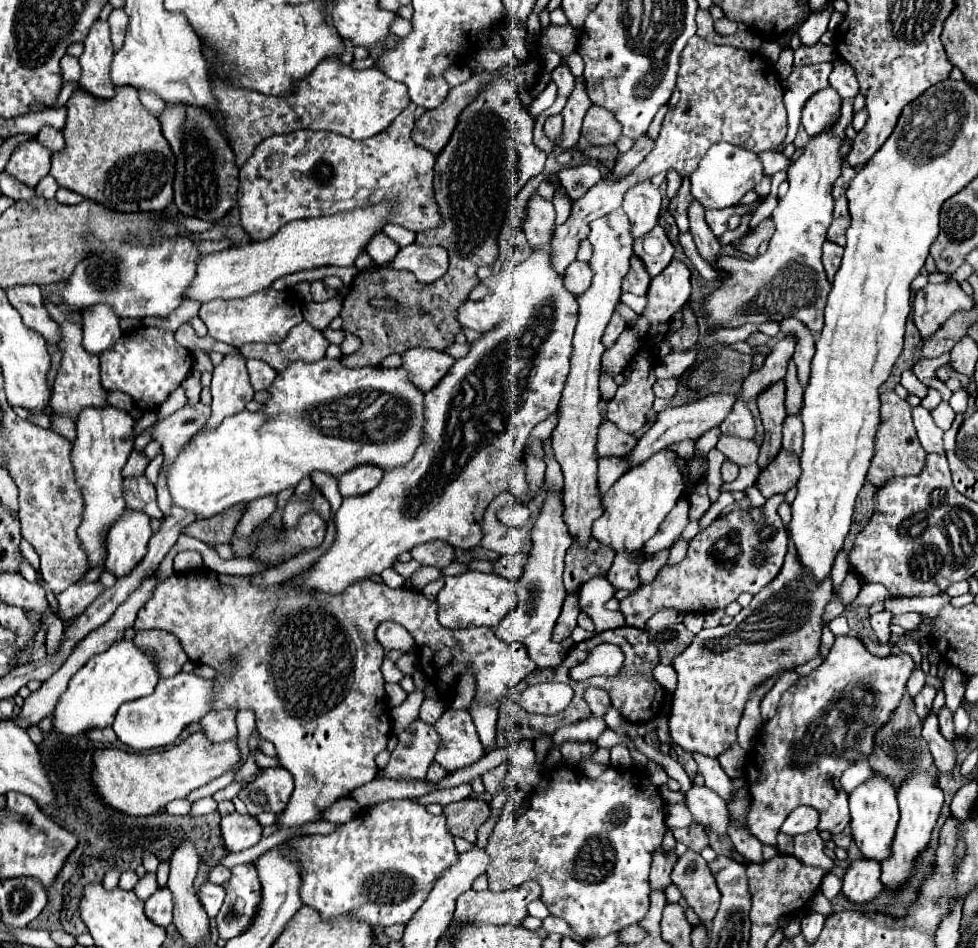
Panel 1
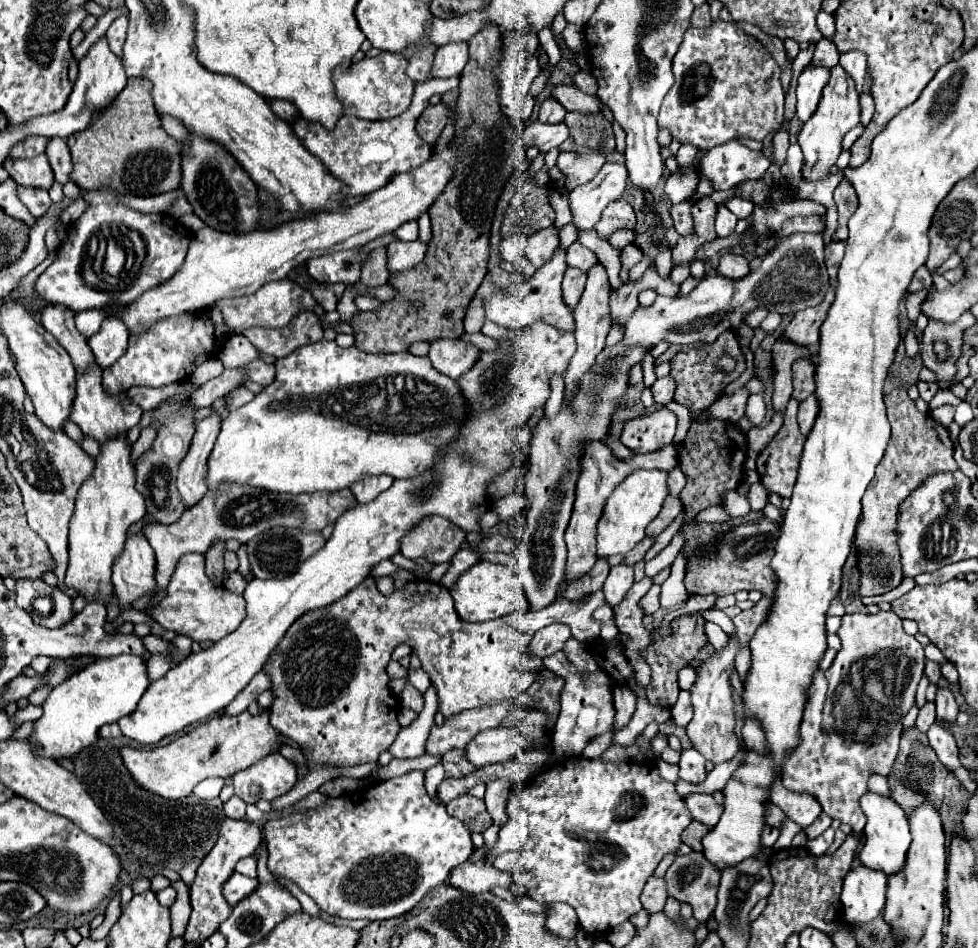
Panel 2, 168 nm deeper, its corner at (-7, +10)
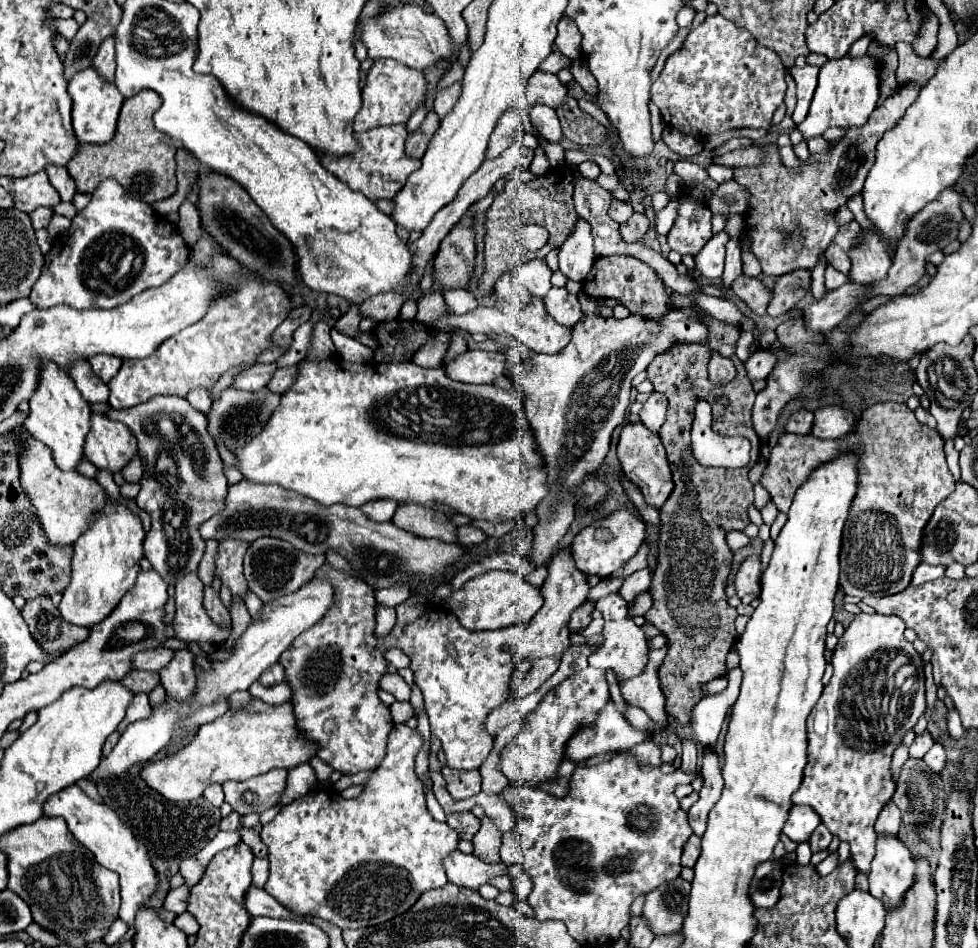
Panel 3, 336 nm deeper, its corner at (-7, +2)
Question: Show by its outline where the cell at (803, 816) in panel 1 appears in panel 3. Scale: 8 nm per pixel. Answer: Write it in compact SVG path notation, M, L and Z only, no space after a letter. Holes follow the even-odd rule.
M792 805L788 811L788 819L784 823L784 833L794 841L802 843L808 841L812 831L820 825L820 819L812 807L806 805Z

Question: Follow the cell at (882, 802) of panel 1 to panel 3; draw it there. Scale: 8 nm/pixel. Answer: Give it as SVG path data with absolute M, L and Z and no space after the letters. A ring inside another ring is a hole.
M896 835L876 839L876 855L868 871L870 893L886 903L886 909L900 905L906 889L914 883L916 865L910 849Z

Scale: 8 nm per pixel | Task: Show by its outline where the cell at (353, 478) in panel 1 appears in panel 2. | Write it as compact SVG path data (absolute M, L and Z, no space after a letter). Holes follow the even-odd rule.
M372 475L372 477L366 477L358 483L354 483L350 489L356 495L358 503L370 503L370 501L374 501L374 497L378 497L382 491L386 491L392 485L392 481L394 481L394 477L390 477L390 475Z

